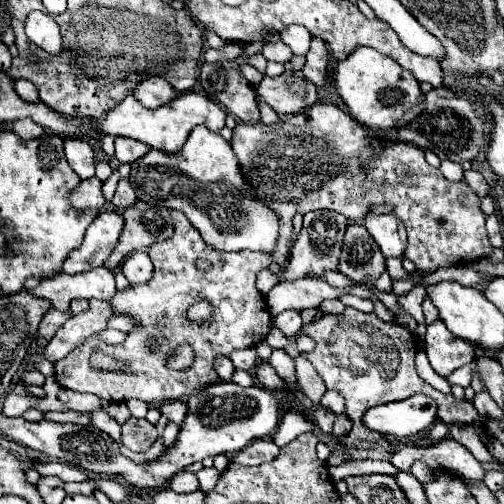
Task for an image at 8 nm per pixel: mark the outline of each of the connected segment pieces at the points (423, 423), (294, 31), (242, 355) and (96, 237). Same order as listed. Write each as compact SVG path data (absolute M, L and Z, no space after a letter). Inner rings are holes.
M414 394L400 402L380 404L366 411L364 424L384 436L406 438L422 432L436 420L436 402L430 396Z
M288 26L280 32L280 40L292 50L292 54L306 54L310 48L310 32L302 26Z
M254 346L230 354L230 360L234 362L236 368L244 368L244 370L248 370L248 372L258 366L258 354L256 354L256 348L254 348Z
M100 212L94 222L88 226L84 242L78 250L70 252L62 272L64 274L78 274L90 268L98 268L114 250L120 234L124 228L124 218L116 212Z

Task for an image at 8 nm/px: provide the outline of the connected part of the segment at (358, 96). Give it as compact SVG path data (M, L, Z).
M360 46L346 60L338 62L330 72L330 82L348 108L348 114L370 130L400 128L414 120L424 110L424 94L412 76L392 58Z

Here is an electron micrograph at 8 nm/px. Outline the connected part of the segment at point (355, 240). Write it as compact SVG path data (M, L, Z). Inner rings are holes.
M350 224L344 234L344 246L338 262L338 270L352 282L376 282L386 270L384 256L378 244L362 224Z

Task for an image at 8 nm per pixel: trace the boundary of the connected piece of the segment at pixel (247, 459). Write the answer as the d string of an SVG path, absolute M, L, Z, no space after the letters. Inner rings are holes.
M258 440L258 442L252 442L246 450L240 450L236 454L236 462L244 466L258 466L258 464L272 462L278 456L278 452L280 448L272 440Z

